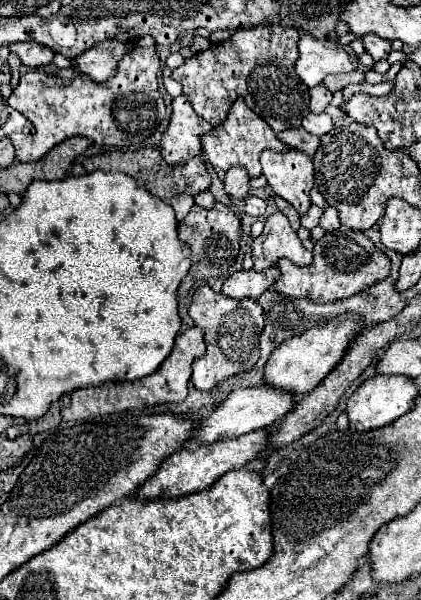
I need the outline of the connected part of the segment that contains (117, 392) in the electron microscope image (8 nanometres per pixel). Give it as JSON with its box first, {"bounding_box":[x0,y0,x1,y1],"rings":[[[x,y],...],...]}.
{"bounding_box":[61,327,205,421],"rings":[[[189,327],[187,331],[179,333],[175,339],[175,347],[171,355],[161,363],[161,367],[147,377],[135,379],[135,381],[121,381],[111,383],[103,387],[87,387],[77,389],[71,393],[71,405],[61,411],[65,421],[71,419],[93,419],[97,415],[109,415],[109,413],[121,413],[129,409],[143,409],[159,403],[177,403],[187,397],[187,383],[191,379],[191,363],[205,355],[205,341],[203,331],[199,327]]]}

